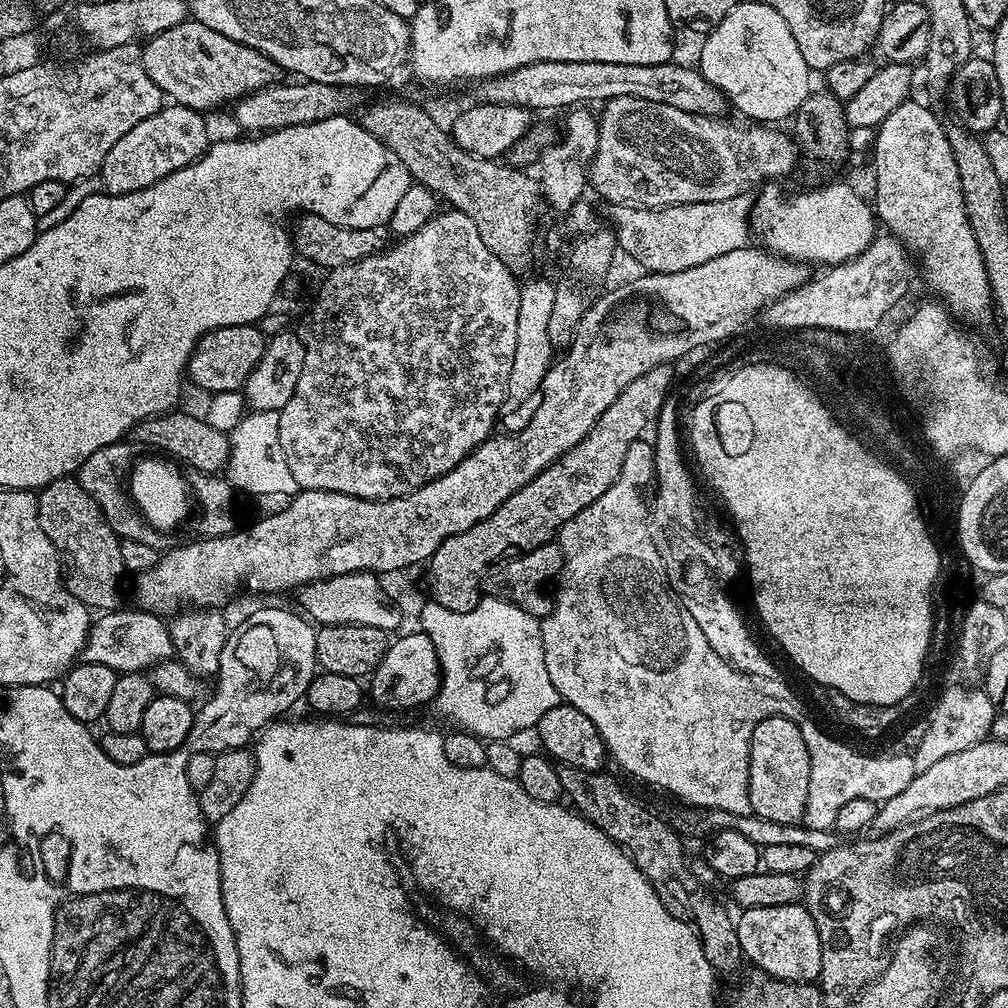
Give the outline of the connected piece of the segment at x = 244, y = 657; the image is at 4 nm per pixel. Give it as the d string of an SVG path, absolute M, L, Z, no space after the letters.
M260 608L257 612L252 612L240 625L233 627L228 633L228 641L226 646L222 650L222 658L220 659L220 670L214 677L214 683L216 683L216 693L214 691L203 701L202 707L193 715L192 726L190 728L190 734L186 738L184 748L189 753L194 752L210 752L213 754L219 754L222 752L229 752L235 748L248 748L259 737L260 733L268 727L269 724L279 721L283 712L288 712L296 703L303 701L308 695L308 687L310 682L318 674L318 665L316 663L316 634L317 629L313 627L311 623L299 611L291 612L288 608Z

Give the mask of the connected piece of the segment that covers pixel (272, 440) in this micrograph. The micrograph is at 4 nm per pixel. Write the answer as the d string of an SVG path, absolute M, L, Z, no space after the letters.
M249 411L230 433L230 453L227 477L233 489L249 492L252 496L284 496L291 498L301 491L290 466L286 466L286 454L282 454L282 441L278 438L279 412Z

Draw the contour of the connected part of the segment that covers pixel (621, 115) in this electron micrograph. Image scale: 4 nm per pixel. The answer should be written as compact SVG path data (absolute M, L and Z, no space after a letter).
M614 98L599 109L598 119L598 148L592 159L590 169L590 184L598 195L608 204L621 204L631 208L669 208L670 206L686 206L694 202L726 202L726 198L738 198L751 193L769 182L780 182L783 176L788 176L796 168L796 163L802 160L802 153L793 137L779 132L776 126L748 126L752 128L739 128L725 118L704 116L703 114L690 114L686 110L678 110L678 106L662 106L662 102L646 102L642 98Z

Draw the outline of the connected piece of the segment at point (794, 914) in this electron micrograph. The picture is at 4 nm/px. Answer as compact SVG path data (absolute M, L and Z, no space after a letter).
M803 903L786 906L745 908L735 921L740 955L753 964L757 973L785 980L787 984L819 981L822 970L822 946L814 918Z

